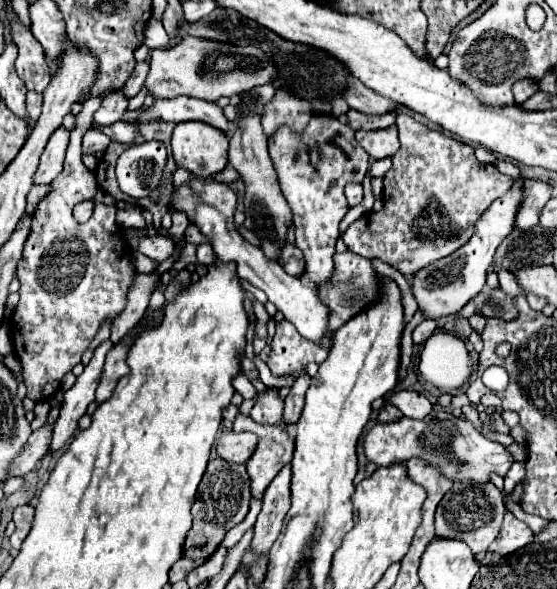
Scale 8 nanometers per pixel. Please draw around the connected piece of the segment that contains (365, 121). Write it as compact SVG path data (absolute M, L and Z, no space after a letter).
M351 108L345 116L353 130L377 130L377 128L387 128L395 122L395 114L391 114L391 112L383 114L383 116L365 116Z

